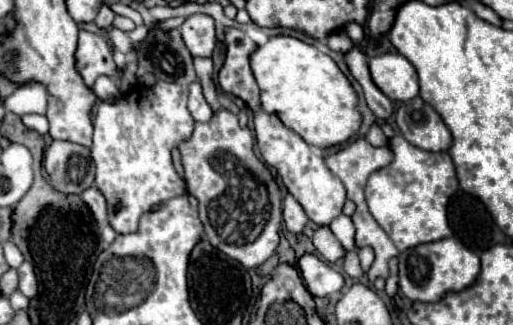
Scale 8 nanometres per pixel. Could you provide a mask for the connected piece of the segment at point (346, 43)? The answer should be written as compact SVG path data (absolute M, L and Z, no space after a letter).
M344 31L332 33L332 35L326 39L326 45L328 45L332 51L338 51L338 53L348 53L350 49L358 47L358 43L354 43Z

